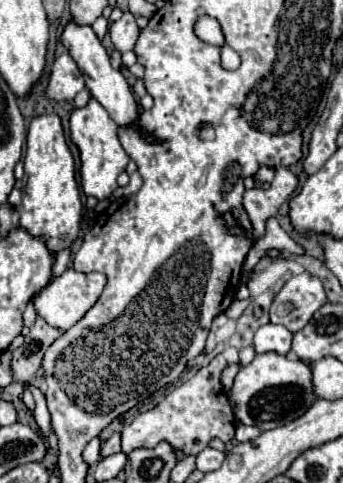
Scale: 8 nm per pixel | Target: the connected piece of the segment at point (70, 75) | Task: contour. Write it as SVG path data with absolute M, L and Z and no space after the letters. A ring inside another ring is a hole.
M63 53L61 57L57 57L53 63L53 71L49 75L45 97L53 101L71 101L83 87L85 81L71 55Z

